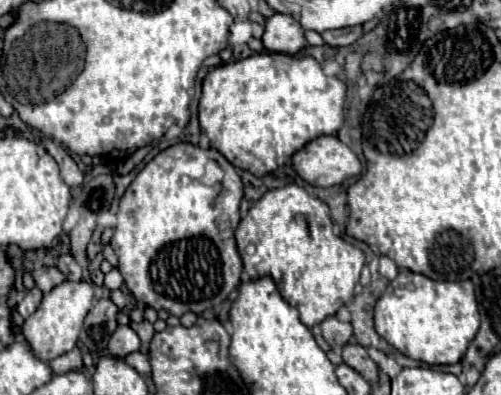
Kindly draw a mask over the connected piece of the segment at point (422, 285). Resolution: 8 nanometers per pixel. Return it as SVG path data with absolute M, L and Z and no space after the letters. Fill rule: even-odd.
M400 268L400 274L388 284L384 296L378 300L374 310L374 324L376 332L398 352L408 358L426 362L426 364L456 364L466 354L468 344L476 336L480 328L480 314L474 296L474 286L470 280L464 282L444 282L444 280L430 280L422 274L414 274L406 268Z

